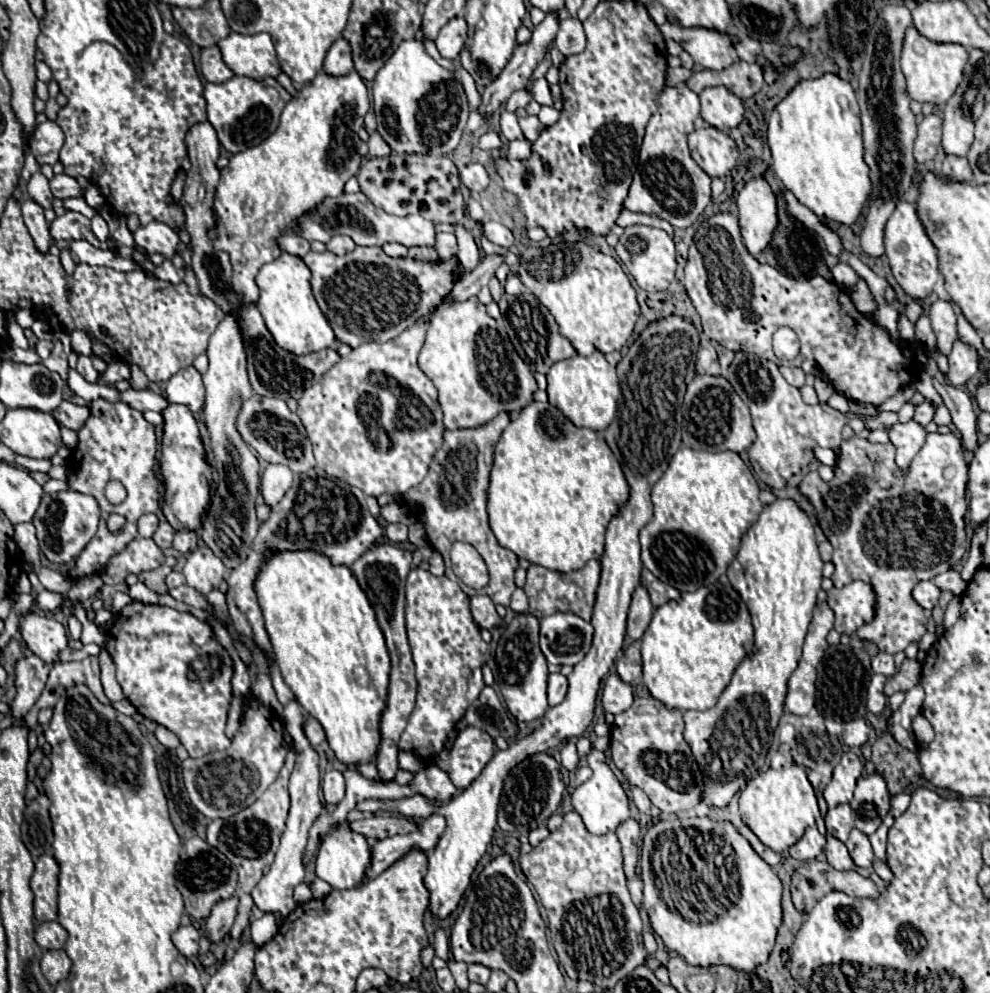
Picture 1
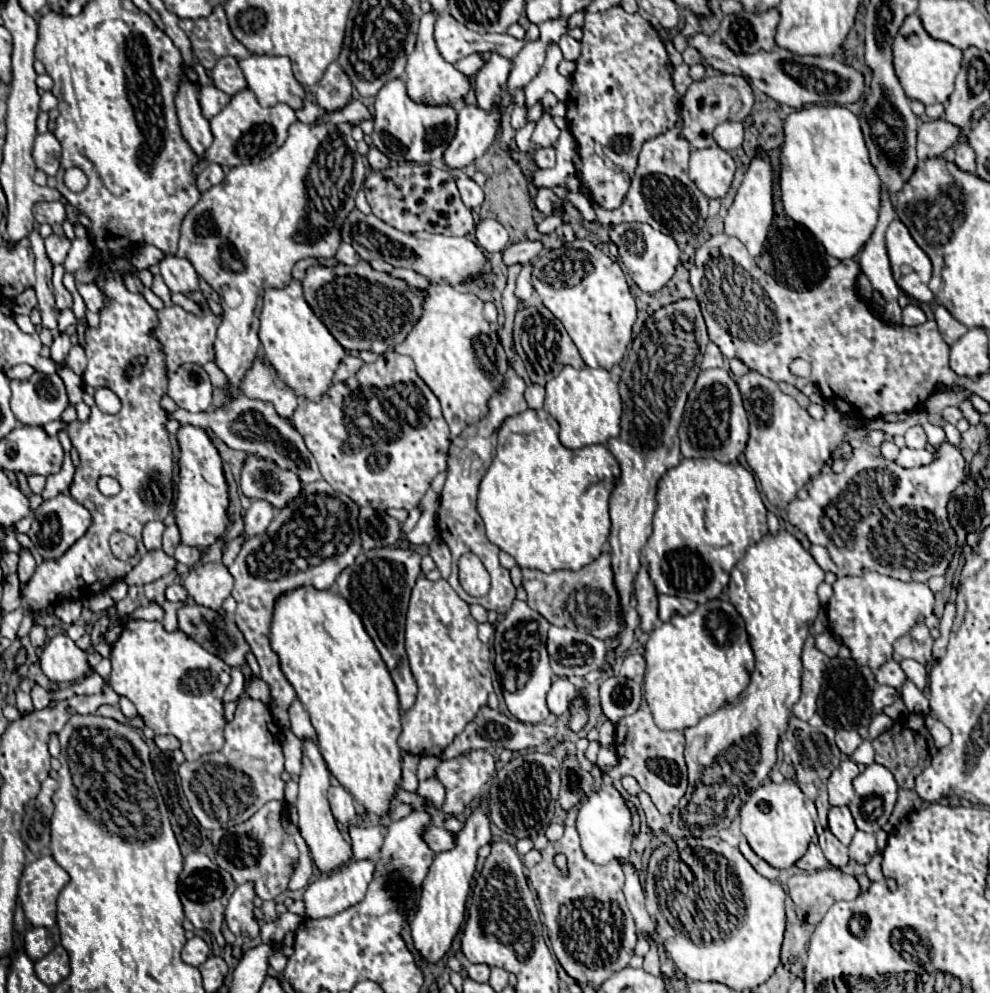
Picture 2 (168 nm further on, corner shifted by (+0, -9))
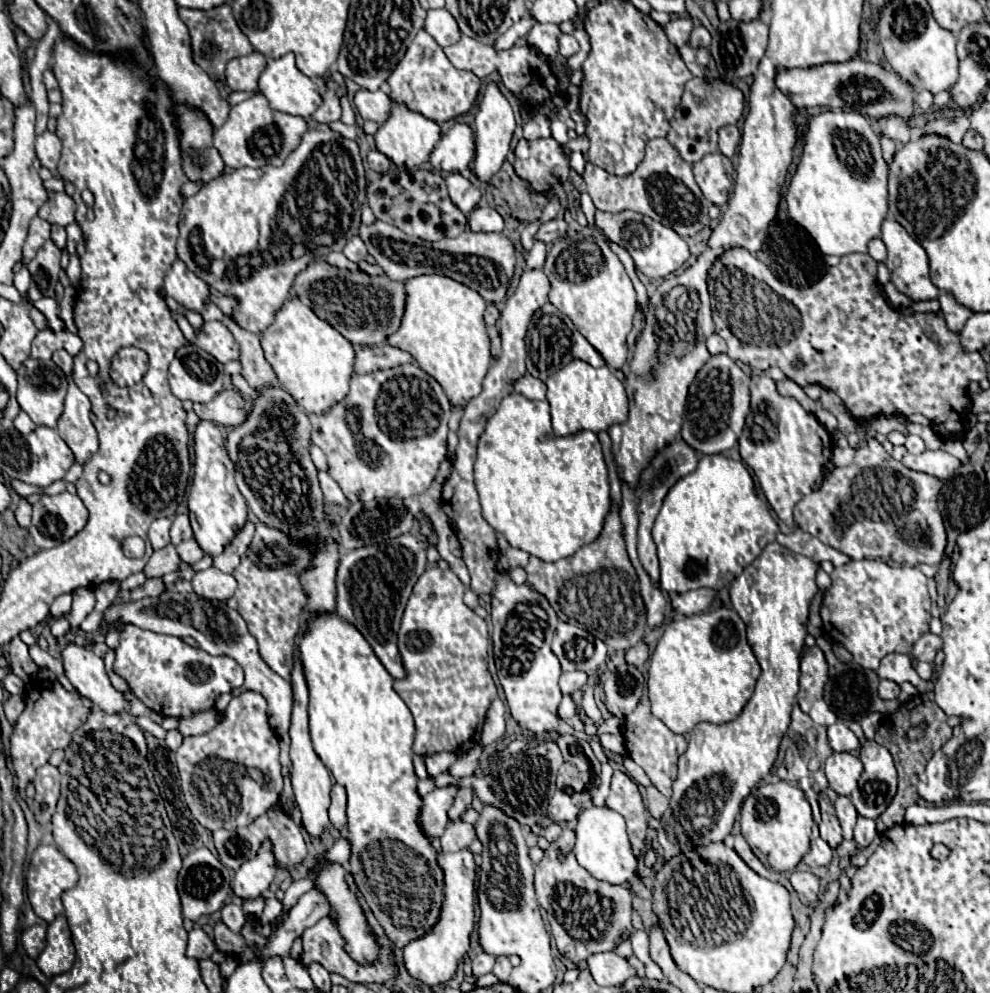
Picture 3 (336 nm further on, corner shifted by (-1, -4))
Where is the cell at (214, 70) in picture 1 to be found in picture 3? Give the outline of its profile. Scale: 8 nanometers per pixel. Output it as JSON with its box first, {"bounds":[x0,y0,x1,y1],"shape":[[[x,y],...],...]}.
{"bounds":[225,53,265,91],"shape":[[[261,53],[231,59],[225,69],[225,83],[231,91],[255,91],[257,79],[263,69],[265,69],[265,57]]]}

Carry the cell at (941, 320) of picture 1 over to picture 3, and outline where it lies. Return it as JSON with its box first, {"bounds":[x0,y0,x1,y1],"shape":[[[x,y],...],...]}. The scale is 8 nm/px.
{"bounds":[939,293,971,333],"shape":[[[941,293],[941,295],[939,295],[939,303],[941,303],[941,313],[943,313],[943,317],[945,317],[947,329],[959,333],[959,331],[965,327],[967,319],[971,317],[971,311],[965,309],[963,305],[957,305],[955,299],[953,299],[949,293]]]}

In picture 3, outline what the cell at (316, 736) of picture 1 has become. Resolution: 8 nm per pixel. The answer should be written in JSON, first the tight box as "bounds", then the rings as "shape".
{"bounds":[103,591,293,733],"shape":[[[165,591],[155,599],[141,599],[141,601],[129,601],[127,605],[111,605],[105,611],[103,623],[107,625],[127,625],[133,623],[141,629],[149,629],[155,633],[167,633],[167,635],[177,635],[177,637],[193,637],[197,645],[207,651],[209,655],[227,655],[235,659],[243,671],[245,671],[245,683],[243,687],[247,691],[259,691],[269,705],[269,723],[277,733],[283,727],[289,727],[291,721],[291,709],[293,709],[293,691],[291,683],[281,679],[275,671],[267,667],[267,663],[261,659],[257,651],[257,641],[251,637],[247,631],[247,625],[243,617],[229,609],[223,601],[209,601],[203,599],[195,593],[181,595],[173,591]]]}

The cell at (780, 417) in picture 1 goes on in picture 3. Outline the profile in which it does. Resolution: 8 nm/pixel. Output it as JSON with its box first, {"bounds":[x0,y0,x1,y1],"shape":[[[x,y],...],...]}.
{"bounds":[739,373,831,527],"shape":[[[757,373],[751,377],[751,411],[747,425],[739,437],[739,453],[743,461],[755,471],[759,485],[775,509],[777,517],[793,527],[793,505],[807,493],[821,475],[821,469],[831,459],[831,435],[807,413],[795,397],[785,397],[777,391],[775,381]]]}

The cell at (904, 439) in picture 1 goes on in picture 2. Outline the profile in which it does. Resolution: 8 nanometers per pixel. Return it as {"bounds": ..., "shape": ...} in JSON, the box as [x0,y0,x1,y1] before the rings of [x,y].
{"bounds":[896,448,934,468],"shape":[[[902,448],[900,456],[896,460],[896,464],[900,464],[902,468],[916,468],[916,466],[926,466],[934,462],[934,454],[928,450],[910,450],[910,448]]]}

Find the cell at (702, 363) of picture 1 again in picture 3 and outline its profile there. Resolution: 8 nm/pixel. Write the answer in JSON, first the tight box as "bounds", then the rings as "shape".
{"bounds":[707,333,727,355],"shape":[[[713,333],[713,335],[707,339],[707,349],[709,349],[711,355],[719,355],[719,353],[725,353],[725,351],[727,351],[727,345],[725,345],[725,341],[723,341],[717,333]]]}

